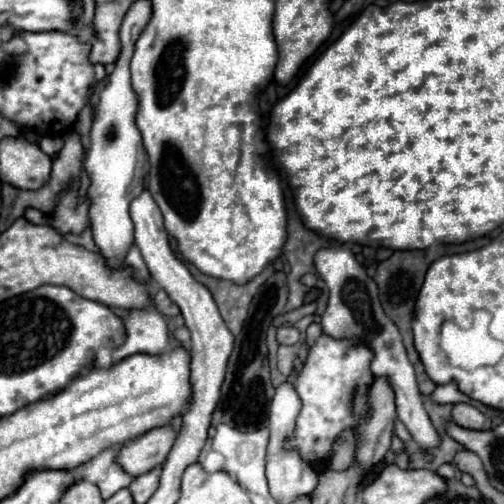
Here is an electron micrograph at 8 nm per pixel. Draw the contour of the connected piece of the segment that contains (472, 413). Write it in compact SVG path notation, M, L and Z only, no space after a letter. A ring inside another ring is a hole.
M455 404L453 406L453 422L461 428L471 430L491 430L491 418L487 418L483 412L479 412L471 404Z

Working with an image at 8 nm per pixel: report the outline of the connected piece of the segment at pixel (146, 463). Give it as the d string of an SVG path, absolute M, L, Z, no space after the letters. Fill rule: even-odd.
M171 426L155 428L129 444L125 444L117 456L115 462L131 476L141 476L149 472L151 468L165 462L171 446L175 442L175 432Z

